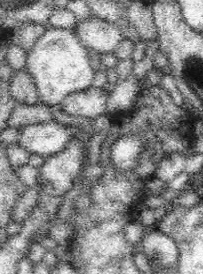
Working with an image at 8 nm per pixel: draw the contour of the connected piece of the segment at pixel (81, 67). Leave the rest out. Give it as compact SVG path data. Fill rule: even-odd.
M49 26L37 40L33 51L28 53L26 68L35 79L38 103L47 107L61 105L66 97L89 89L96 72L89 60L87 48L79 41L77 35L71 30Z

